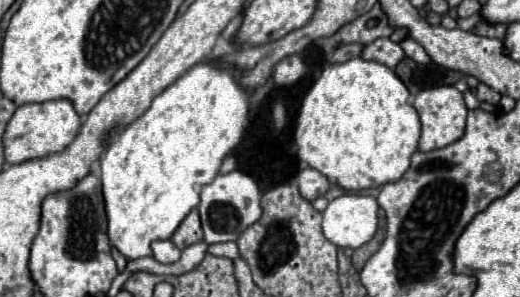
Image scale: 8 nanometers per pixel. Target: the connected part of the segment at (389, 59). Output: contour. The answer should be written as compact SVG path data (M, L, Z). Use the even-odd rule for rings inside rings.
M379 38L371 44L367 44L361 52L363 60L375 60L379 64L387 64L387 68L395 68L403 56L405 56L403 48L395 42L391 42L389 38Z

